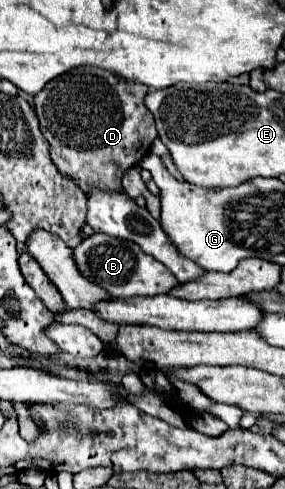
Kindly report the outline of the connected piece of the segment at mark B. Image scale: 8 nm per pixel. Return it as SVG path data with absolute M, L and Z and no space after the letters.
M98 233L86 237L78 249L74 249L74 261L88 281L106 289L112 297L168 295L174 287L178 287L178 279L160 261L146 255L132 241L122 241L110 235Z

